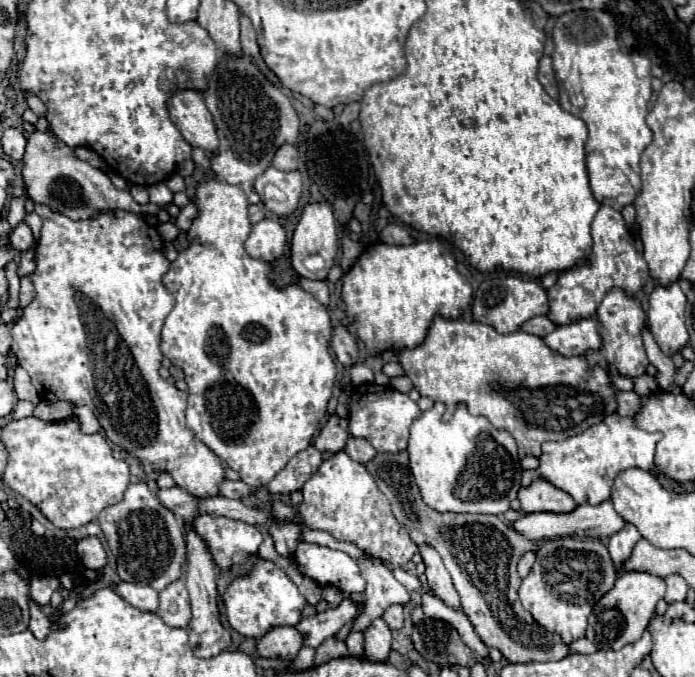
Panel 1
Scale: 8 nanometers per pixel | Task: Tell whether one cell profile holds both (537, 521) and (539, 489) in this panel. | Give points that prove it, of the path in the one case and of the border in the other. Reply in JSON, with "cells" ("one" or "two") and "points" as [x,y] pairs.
{"cells":"two","points":[[523,513],[531,514],[532,512],[570,512],[570,510],[574,510],[574,508],[577,505]]}

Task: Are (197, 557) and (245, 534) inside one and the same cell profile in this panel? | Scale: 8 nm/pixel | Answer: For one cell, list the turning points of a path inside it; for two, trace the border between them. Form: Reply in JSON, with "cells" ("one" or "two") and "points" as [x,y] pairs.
{"cells":"two","points":[[186,524],[206,543],[216,568]]}

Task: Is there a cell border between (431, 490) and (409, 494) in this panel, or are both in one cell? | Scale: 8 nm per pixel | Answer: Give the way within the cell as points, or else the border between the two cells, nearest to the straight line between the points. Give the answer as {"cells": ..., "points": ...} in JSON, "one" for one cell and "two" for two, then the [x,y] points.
{"cells":"two","points":[[407,451],[411,473],[422,493],[424,502],[430,508],[441,513],[480,513],[500,516]]}

